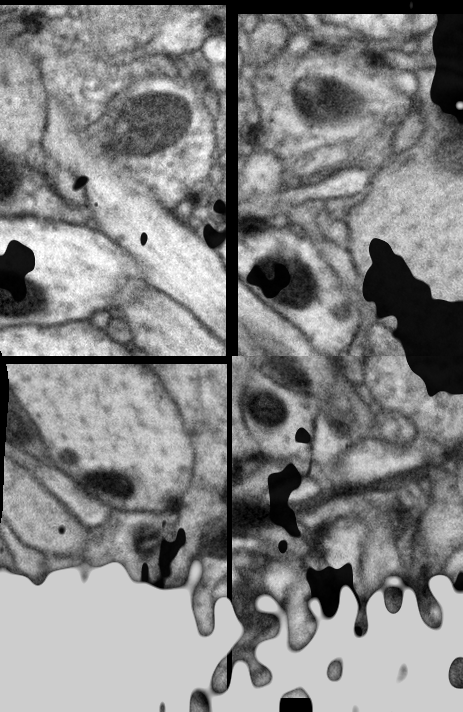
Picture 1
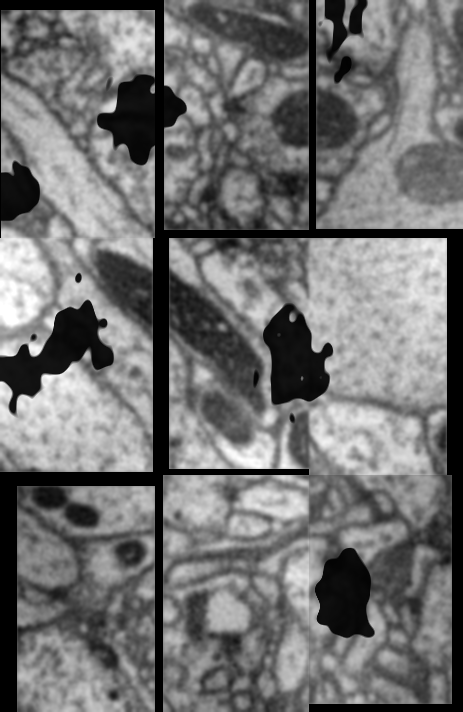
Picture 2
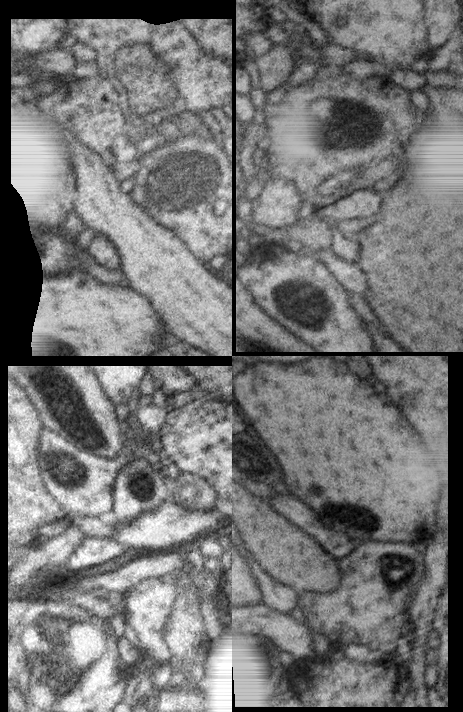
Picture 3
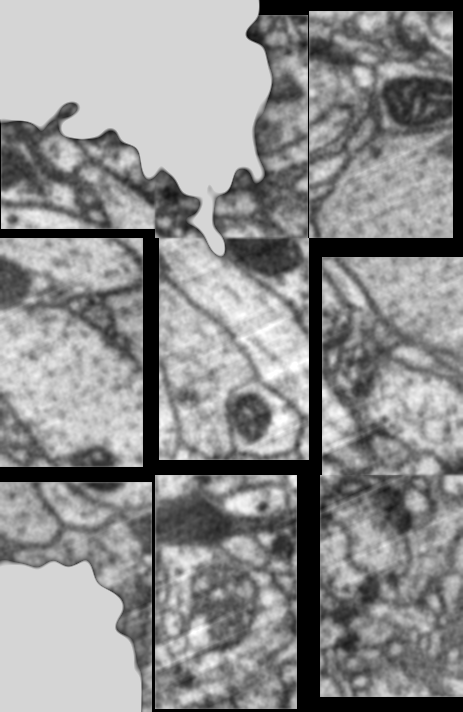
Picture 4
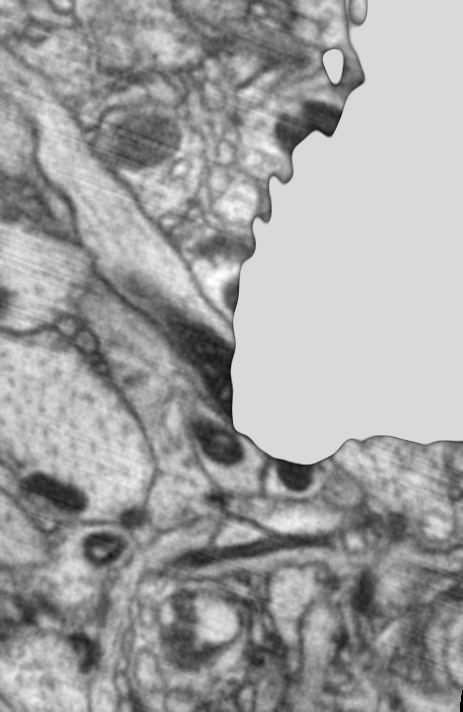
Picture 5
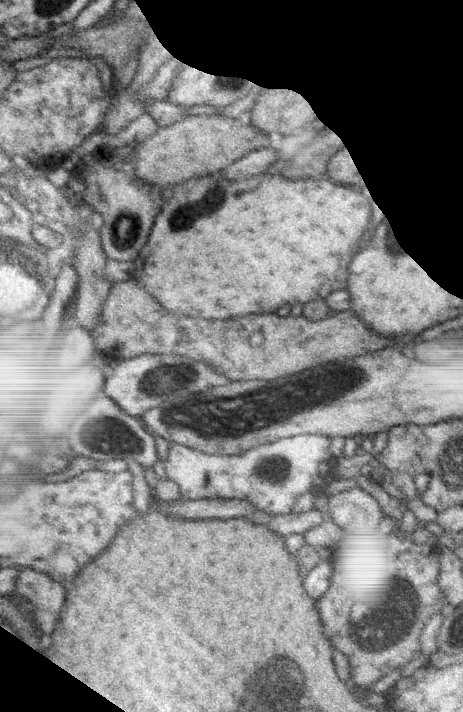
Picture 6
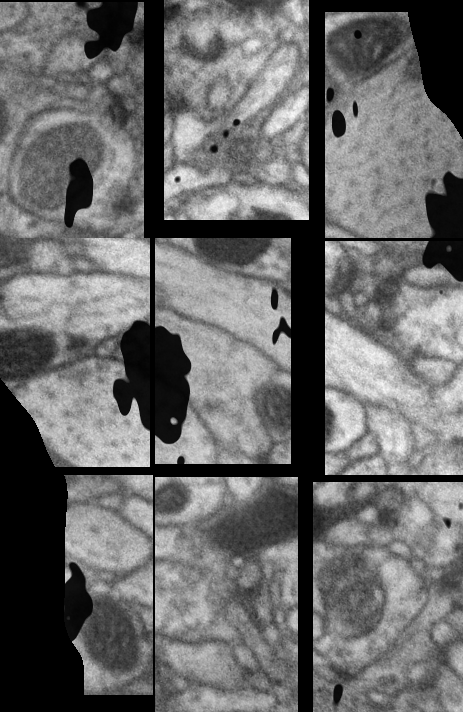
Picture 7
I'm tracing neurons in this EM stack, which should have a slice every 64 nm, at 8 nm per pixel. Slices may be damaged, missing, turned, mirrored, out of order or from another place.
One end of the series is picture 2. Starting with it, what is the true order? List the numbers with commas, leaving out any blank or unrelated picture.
2, 6, 5, 3, 1, 4, 7

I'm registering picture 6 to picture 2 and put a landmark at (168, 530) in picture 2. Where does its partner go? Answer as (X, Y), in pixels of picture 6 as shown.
(112, 281)

